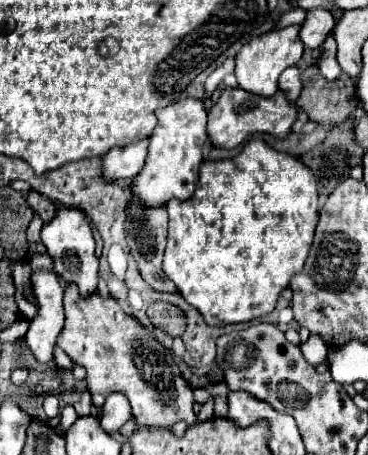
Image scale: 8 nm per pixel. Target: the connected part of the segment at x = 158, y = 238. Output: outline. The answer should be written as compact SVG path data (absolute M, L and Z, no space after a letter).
M131 194L129 202L125 206L127 212L127 222L125 222L125 238L127 238L127 246L131 256L137 262L137 268L141 272L141 276L145 278L145 282L149 286L153 286L159 292L175 292L175 284L169 280L169 276L163 272L161 268L161 260L163 260L163 250L167 244L167 210L165 206L145 206L141 204L141 200L137 202L137 198Z

